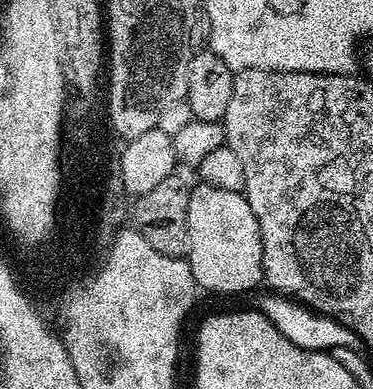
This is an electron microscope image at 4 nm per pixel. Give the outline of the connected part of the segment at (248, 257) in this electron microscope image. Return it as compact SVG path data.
M196 185L189 196L189 232L187 233L186 260L191 266L196 287L212 294L245 293L264 281L263 245L257 216L249 208L247 196L242 192L229 192L225 188Z

